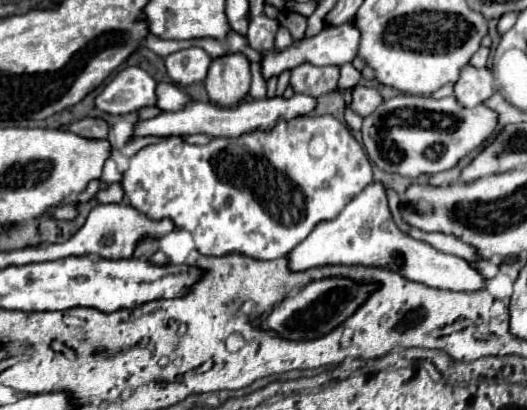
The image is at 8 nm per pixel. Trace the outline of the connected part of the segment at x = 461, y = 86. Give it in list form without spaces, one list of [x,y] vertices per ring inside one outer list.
[[[466,65],[460,73],[460,79],[454,85],[454,95],[460,101],[460,105],[466,105],[466,107],[476,107],[476,105],[484,103],[486,99],[490,99],[494,95],[494,73],[488,67],[478,69],[478,67]]]

